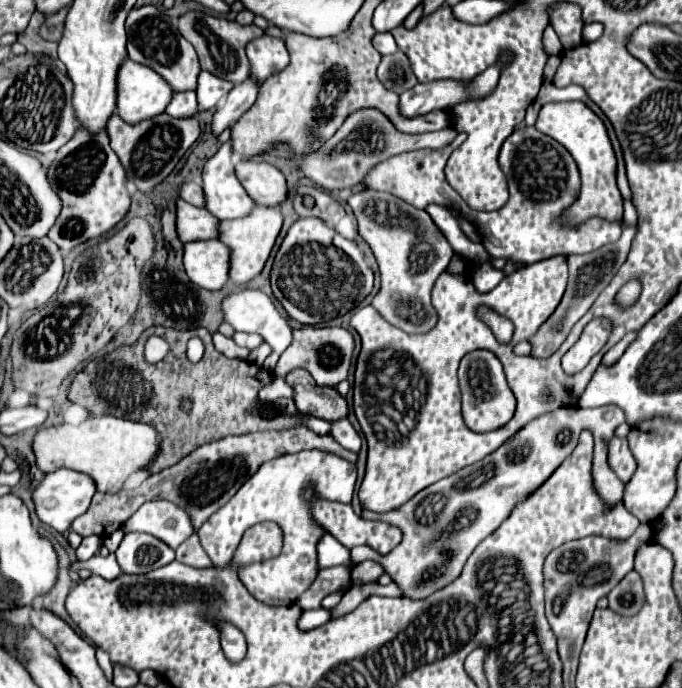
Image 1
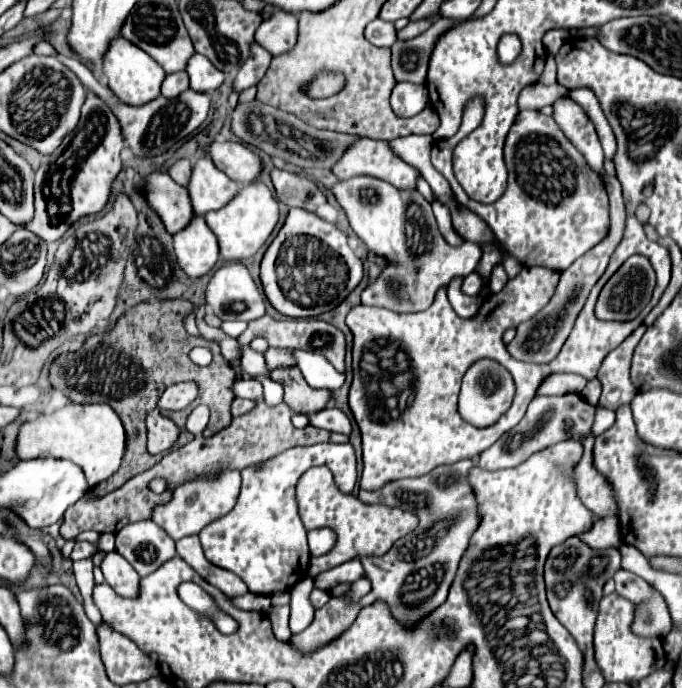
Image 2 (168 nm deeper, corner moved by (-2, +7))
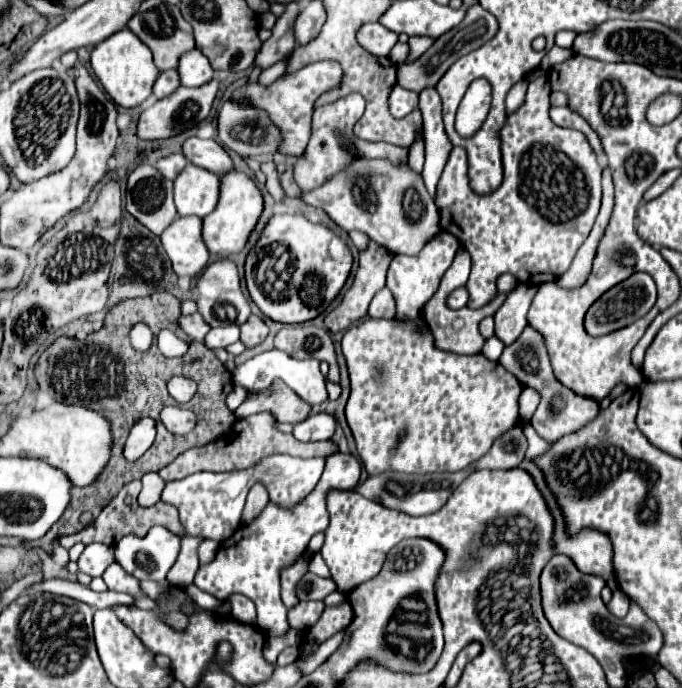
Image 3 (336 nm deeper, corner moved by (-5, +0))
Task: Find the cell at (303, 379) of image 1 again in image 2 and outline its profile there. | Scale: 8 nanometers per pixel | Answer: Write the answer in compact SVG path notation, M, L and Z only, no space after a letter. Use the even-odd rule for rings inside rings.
M298 367L294 369L276 369L274 379L284 385L284 403L290 405L292 411L310 415L318 409L324 409L330 401L332 393L326 389L312 389Z

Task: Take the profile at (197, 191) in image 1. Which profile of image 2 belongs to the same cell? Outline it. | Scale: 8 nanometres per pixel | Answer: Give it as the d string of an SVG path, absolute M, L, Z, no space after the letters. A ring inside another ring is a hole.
M178 159L170 169L168 169L168 175L182 187L188 185L190 181L190 173L192 173L192 165L188 159Z

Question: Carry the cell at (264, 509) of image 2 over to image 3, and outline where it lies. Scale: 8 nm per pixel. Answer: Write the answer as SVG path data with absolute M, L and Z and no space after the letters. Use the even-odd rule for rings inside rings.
M331 454L325 460L325 470L321 480L313 488L309 496L297 502L291 508L281 508L275 502L267 502L267 506L259 512L255 520L241 526L229 540L223 542L215 560L199 568L195 576L195 586L213 594L219 600L225 600L229 594L245 594L257 606L257 624L269 634L279 636L287 626L287 608L281 604L281 570L295 564L307 550L307 544L313 534L323 532L329 524L329 516L325 510L325 494L331 488L351 490L359 483L361 462L353 454Z

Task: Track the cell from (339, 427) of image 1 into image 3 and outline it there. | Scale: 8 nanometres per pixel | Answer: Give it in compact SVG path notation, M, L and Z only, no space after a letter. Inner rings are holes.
M311 414L307 420L295 424L293 434L297 440L303 442L317 442L317 440L329 440L335 434L337 420L331 414Z

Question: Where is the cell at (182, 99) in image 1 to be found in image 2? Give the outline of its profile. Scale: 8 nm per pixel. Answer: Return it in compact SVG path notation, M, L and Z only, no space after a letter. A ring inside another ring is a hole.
M186 71L166 75L164 85L160 87L160 93L164 97L178 97L184 89L188 89L188 75L186 75Z

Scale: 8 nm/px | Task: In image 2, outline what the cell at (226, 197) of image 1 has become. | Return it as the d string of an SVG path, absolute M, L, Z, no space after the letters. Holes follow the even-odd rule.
M200 157L192 167L192 177L186 189L192 201L192 211L196 215L206 215L208 211L222 209L240 191L240 185L222 173L212 159Z

